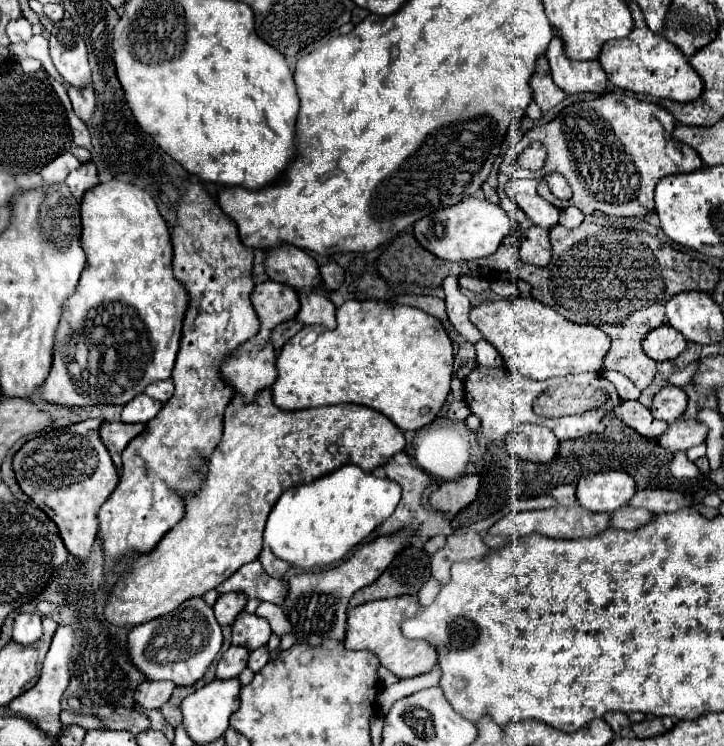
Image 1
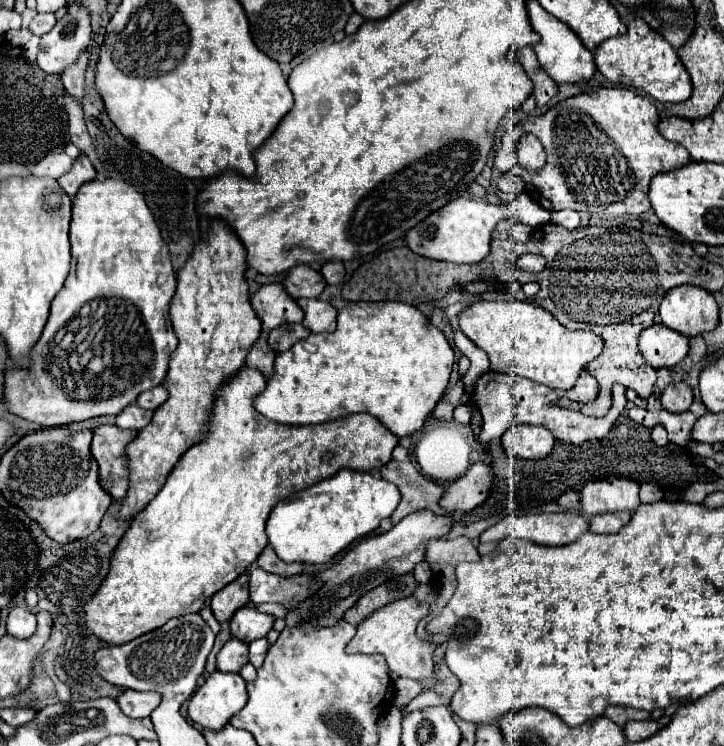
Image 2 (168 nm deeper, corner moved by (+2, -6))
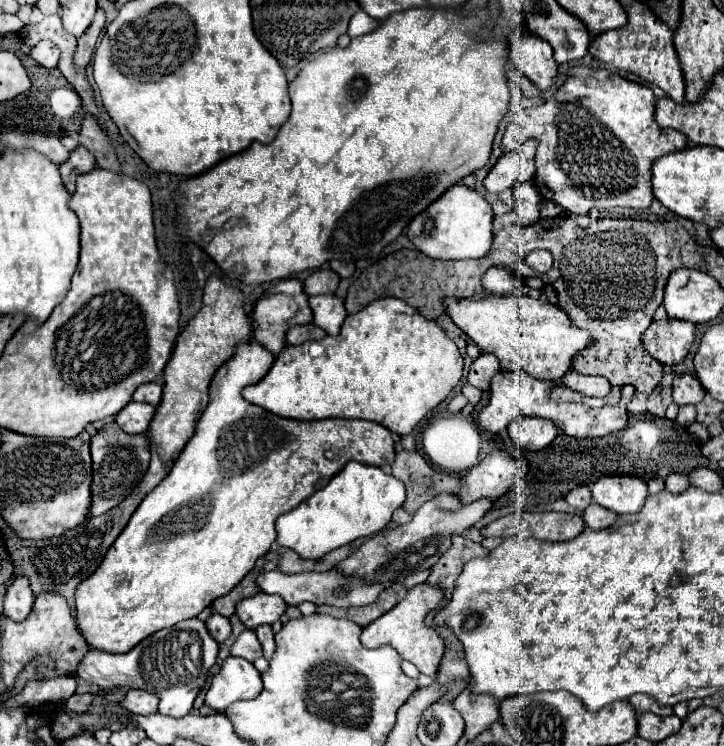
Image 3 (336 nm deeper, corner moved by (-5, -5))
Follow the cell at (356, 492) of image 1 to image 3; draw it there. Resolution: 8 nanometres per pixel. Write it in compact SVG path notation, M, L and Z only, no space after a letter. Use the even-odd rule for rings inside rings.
M352 460L322 490L314 492L290 512L278 516L276 542L294 550L302 558L316 560L358 538L380 532L392 520L394 510L400 508L404 500L406 490L398 478L384 474L378 466L368 466Z

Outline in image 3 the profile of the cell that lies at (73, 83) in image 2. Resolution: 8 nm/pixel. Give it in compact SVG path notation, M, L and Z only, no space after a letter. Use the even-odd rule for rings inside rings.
M98 10L94 16L94 22L90 24L90 28L78 38L78 46L76 46L76 54L74 54L74 66L78 70L84 70L88 66L88 62L92 60L94 48L96 48L96 40L104 28L104 12Z

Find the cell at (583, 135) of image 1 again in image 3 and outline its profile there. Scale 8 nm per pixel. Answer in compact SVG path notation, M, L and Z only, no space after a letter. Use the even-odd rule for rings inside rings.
M578 66L568 70L568 80L564 86L538 108L528 108L518 112L506 128L502 138L502 152L516 150L526 138L538 140L536 150L536 176L534 184L540 196L562 206L568 214L586 214L590 208L634 208L644 210L652 204L652 164L670 154L680 152L688 146L688 140L678 130L662 130L654 120L654 92L642 84L630 82L620 74L608 70Z

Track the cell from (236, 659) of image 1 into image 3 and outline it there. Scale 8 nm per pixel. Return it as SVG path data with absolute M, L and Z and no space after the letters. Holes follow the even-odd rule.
M244 630L234 646L230 648L230 656L238 656L238 658L244 658L248 662L254 662L258 656L262 656L262 646L254 634L254 630Z

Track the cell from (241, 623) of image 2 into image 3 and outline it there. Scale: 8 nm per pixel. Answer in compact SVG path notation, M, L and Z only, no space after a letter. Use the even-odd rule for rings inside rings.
M258 592L256 598L244 598L236 606L236 614L242 624L250 630L256 630L260 624L274 624L286 610L286 602L280 596Z

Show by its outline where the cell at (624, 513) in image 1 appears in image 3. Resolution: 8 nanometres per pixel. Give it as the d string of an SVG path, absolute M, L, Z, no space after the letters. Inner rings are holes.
M590 504L584 510L584 522L592 530L610 528L616 520L618 520L618 514L612 514L612 510L604 510L602 506L596 506L596 504Z

